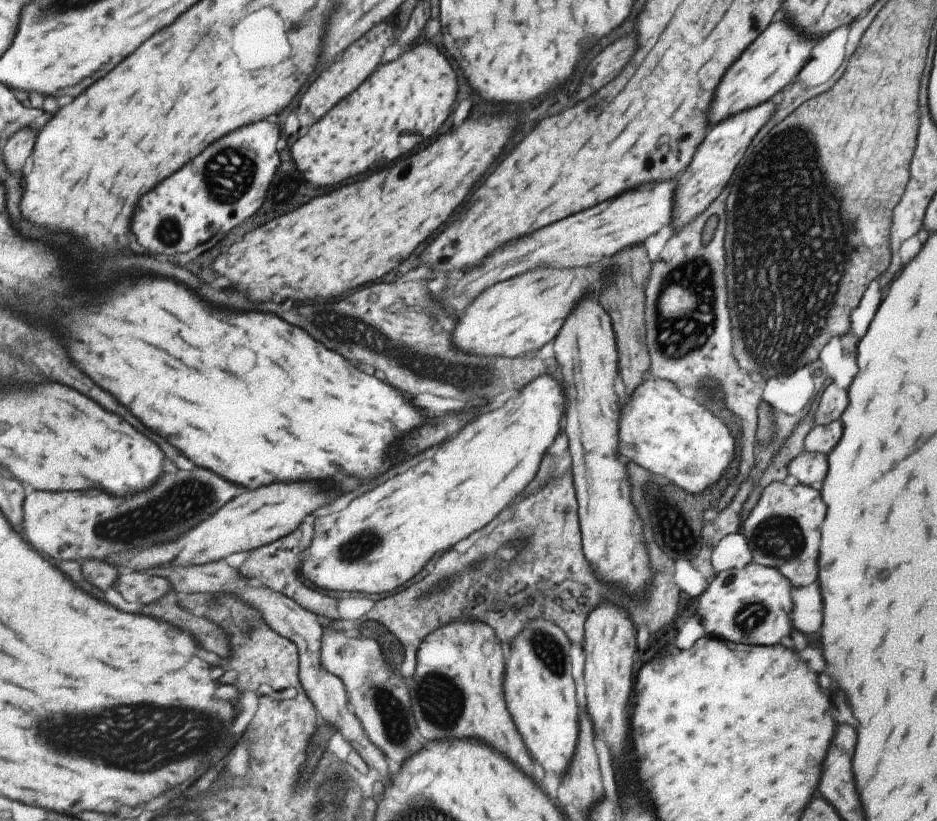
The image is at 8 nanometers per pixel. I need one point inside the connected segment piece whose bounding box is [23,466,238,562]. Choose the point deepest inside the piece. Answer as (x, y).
(76, 526)

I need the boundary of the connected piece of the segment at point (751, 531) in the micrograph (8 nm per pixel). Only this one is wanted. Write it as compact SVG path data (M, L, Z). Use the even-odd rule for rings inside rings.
M774 482L762 489L757 505L743 519L739 532L747 539L752 561L775 568L794 586L808 586L818 578L818 548L824 516L826 504L816 488L802 483L791 486Z

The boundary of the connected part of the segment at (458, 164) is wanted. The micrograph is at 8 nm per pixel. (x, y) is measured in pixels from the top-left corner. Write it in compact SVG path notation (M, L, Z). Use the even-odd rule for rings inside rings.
M486 114L476 120L464 120L458 130L452 128L438 136L432 144L422 146L410 156L402 156L390 168L374 172L354 184L332 190L330 194L316 196L306 206L292 214L278 216L264 226L248 232L240 242L232 244L228 252L220 254L214 262L214 270L220 276L234 280L234 288L244 290L250 300L262 302L280 296L282 300L314 300L314 298L338 298L362 284L374 282L400 266L426 238L430 238L442 224L454 214L454 210L466 200L474 184L494 164L510 142L518 114Z

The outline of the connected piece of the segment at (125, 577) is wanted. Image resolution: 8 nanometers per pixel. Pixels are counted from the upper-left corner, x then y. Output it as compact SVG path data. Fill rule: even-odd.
M120 570L120 572L122 574L118 576L114 590L118 590L126 602L150 604L160 596L164 596L166 590L170 590L171 584L166 582L164 577L144 571Z

